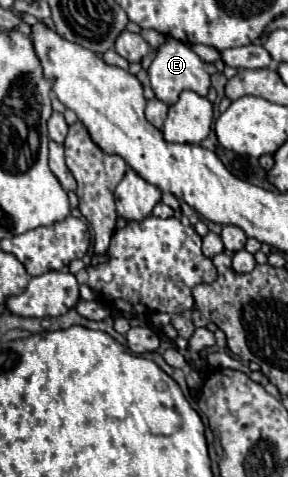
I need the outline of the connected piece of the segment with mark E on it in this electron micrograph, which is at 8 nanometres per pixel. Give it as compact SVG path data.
M168 37L162 47L158 47L158 53L148 67L148 77L150 77L150 85L152 85L154 95L160 101L164 101L166 105L176 103L178 95L184 89L190 89L190 91L194 91L202 97L206 97L208 91L210 91L210 75L204 69L204 61L188 45L184 45L182 41L172 39L172 37Z

